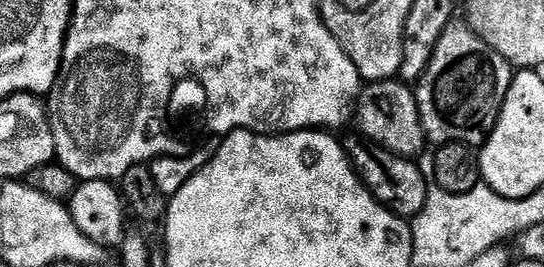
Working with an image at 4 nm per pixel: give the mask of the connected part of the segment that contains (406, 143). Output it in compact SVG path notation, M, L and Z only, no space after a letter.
M401 79L376 81L363 88L356 102L356 125L375 146L399 159L414 159L427 148L426 132L420 119L418 94Z

